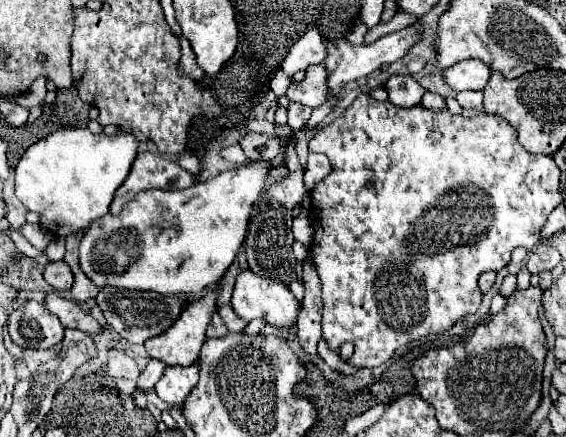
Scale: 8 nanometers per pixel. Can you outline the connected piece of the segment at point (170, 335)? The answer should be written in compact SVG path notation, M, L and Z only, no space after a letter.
M213 289L213 291L207 291L201 299L197 301L191 301L185 309L183 309L183 315L165 331L161 333L159 337L151 337L147 343L145 343L145 349L149 353L151 359L159 359L163 361L167 367L171 365L181 365L181 367L187 367L187 365L193 365L199 357L199 351L201 351L201 345L205 341L205 329L209 325L209 317L213 315L213 311L217 309L217 293L219 289Z

